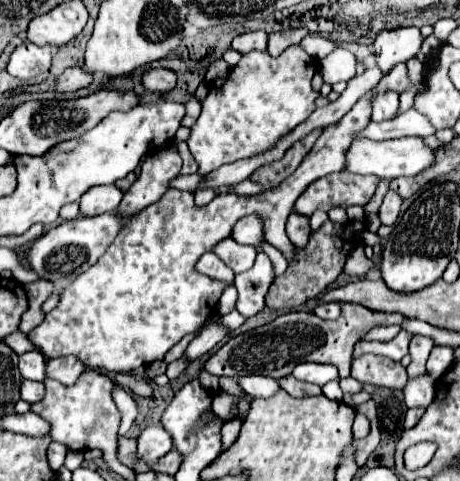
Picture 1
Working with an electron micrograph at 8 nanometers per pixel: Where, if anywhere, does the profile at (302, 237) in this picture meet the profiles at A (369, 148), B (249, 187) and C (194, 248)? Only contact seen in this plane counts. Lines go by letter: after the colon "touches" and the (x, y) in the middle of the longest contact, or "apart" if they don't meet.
A: apart
B: apart
C: touches (286, 232)

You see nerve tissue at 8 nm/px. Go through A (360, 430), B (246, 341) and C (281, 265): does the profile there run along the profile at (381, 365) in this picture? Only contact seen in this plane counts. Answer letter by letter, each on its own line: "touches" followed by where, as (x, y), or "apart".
A: apart
B: touches (350, 365)
C: apart

